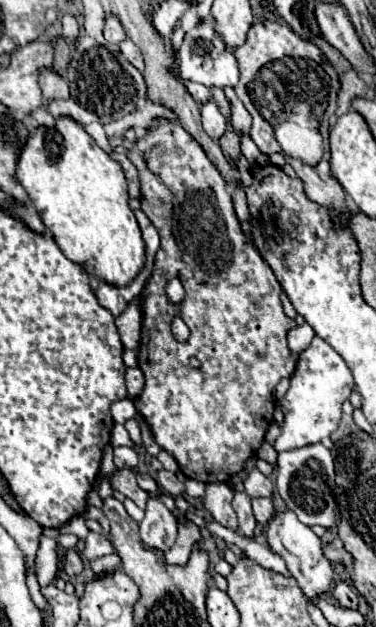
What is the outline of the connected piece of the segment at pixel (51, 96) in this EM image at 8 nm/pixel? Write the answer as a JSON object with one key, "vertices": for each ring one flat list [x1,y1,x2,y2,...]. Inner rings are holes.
{"vertices":[[42,70,40,74,40,88,46,100,56,100,56,98,68,98,68,82,60,78,54,70]]}

